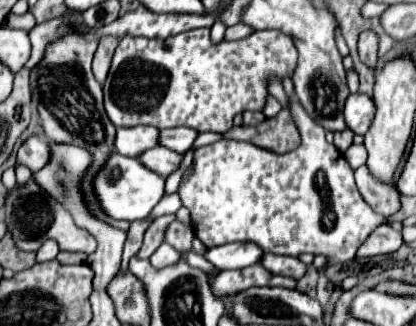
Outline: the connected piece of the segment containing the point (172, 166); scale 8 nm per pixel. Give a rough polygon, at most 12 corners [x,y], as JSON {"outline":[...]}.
{"outline":[[167,147],[149,149],[139,161],[145,167],[173,175],[183,155]]}

